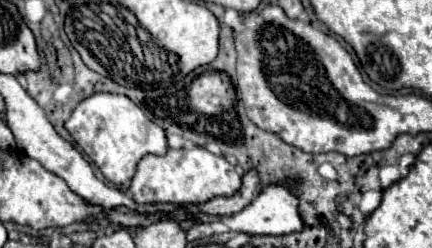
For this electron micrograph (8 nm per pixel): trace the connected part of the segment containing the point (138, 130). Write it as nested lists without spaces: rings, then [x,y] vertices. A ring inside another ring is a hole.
[[[98,93],[76,105],[70,119],[64,123],[76,145],[94,161],[102,175],[114,185],[128,185],[136,171],[136,163],[148,155],[166,155],[164,129],[152,123],[138,105],[124,95]]]

